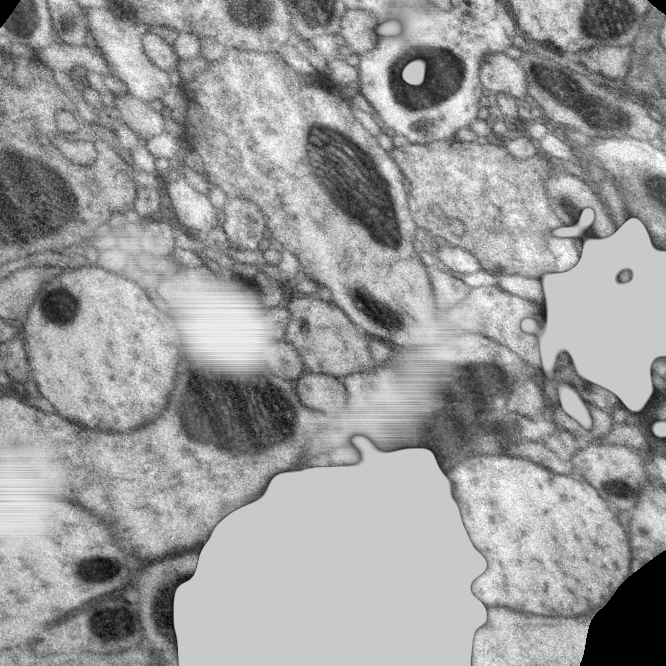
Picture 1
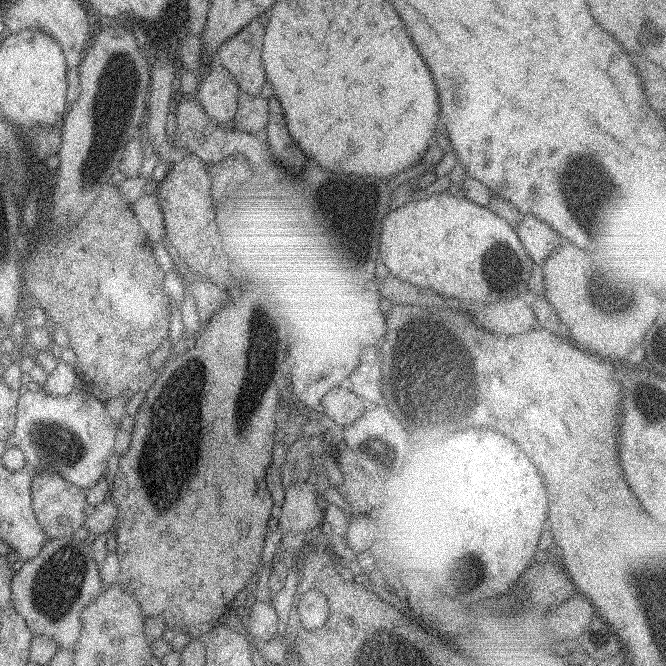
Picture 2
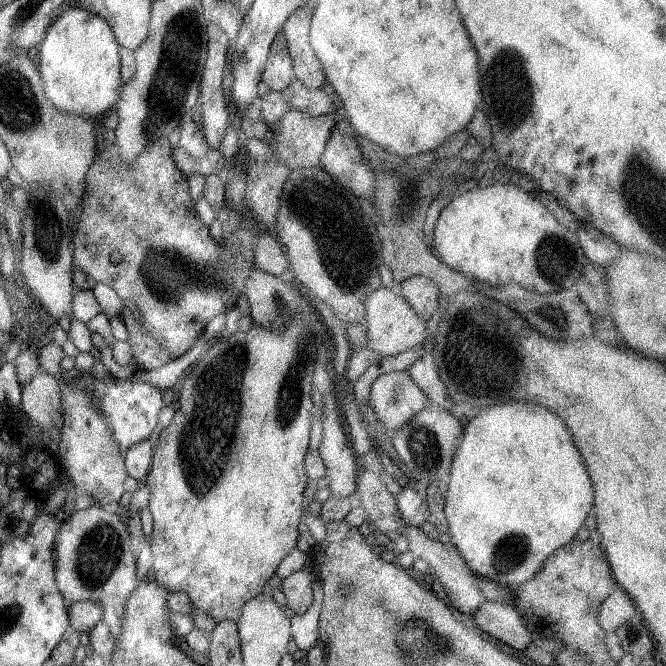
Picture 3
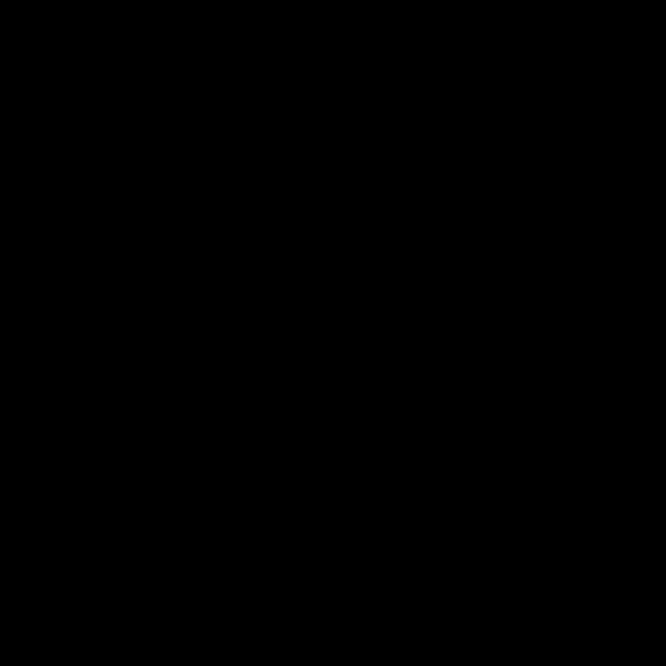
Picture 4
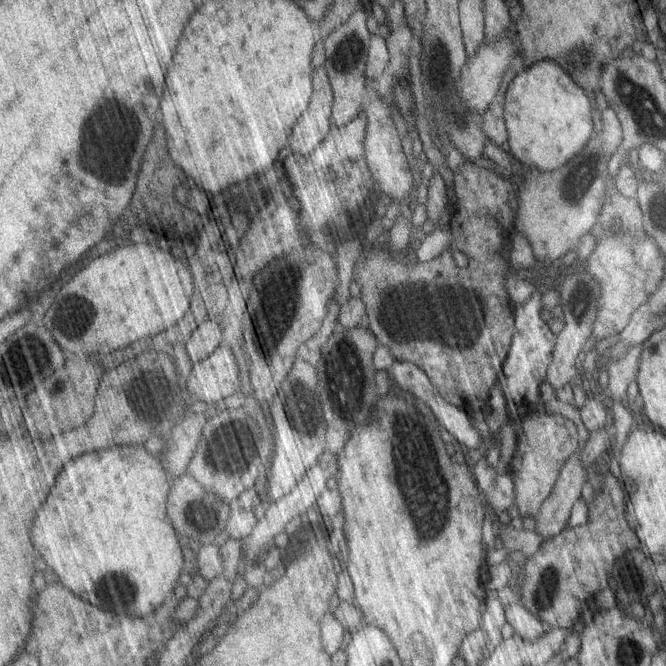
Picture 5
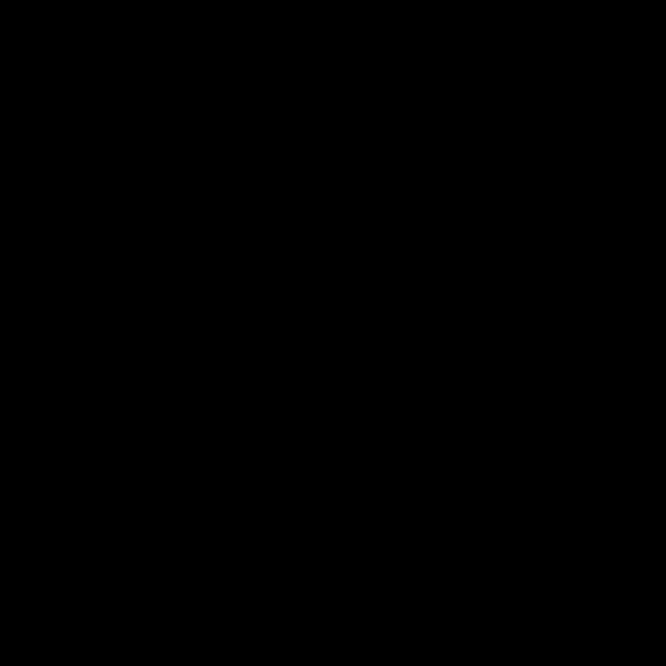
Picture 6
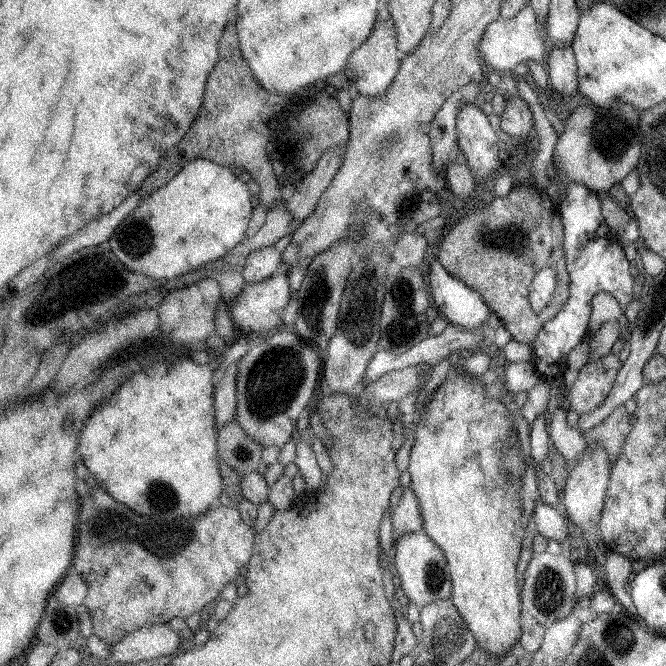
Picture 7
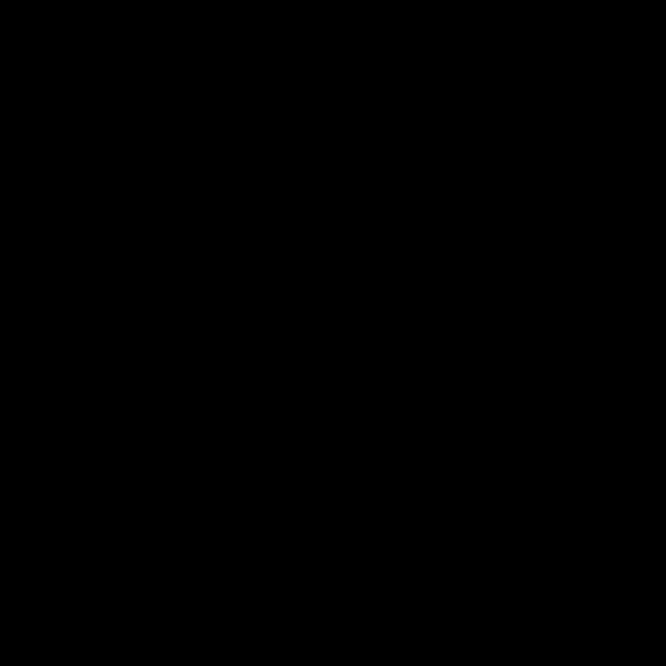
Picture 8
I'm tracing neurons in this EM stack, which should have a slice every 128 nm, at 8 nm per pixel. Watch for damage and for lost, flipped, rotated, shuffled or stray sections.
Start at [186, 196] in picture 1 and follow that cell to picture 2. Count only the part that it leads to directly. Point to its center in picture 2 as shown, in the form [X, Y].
[300, 512]

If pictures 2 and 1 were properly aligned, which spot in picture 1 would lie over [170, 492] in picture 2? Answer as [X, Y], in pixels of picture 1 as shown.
[308, 139]

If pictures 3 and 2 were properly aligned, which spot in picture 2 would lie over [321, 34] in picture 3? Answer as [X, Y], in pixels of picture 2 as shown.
[267, 55]

